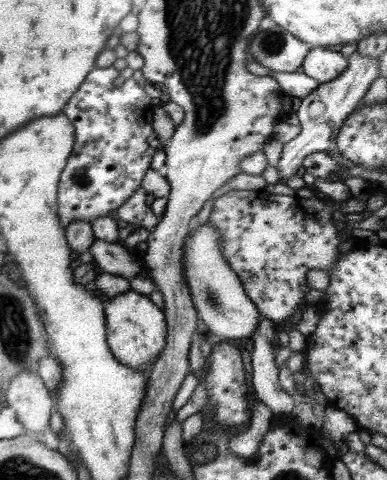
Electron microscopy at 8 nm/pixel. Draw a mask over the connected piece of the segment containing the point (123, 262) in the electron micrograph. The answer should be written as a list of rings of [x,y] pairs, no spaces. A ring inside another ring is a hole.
[[[96,239],[92,242],[89,251],[105,273],[121,275],[128,280],[141,273],[147,275],[142,263],[129,253],[123,242],[109,243]]]

